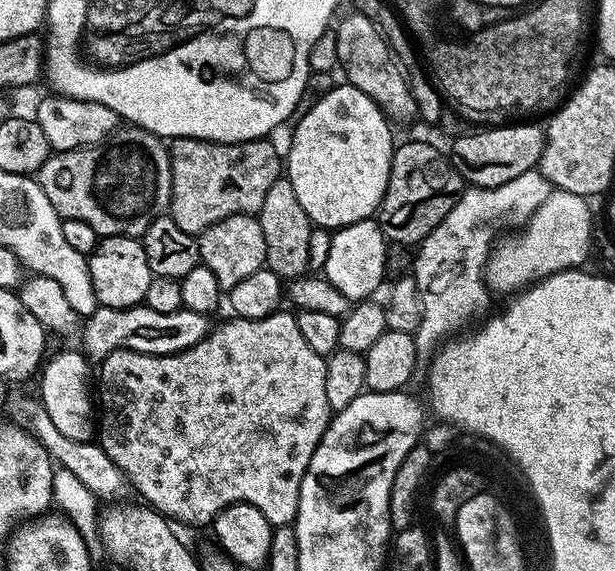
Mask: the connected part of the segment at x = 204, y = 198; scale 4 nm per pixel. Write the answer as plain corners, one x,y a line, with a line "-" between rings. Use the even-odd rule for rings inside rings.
269,138
243,143
209,143
206,139
176,139
169,144
169,218
195,237
208,225
233,215
257,216
268,189
283,174
284,159

